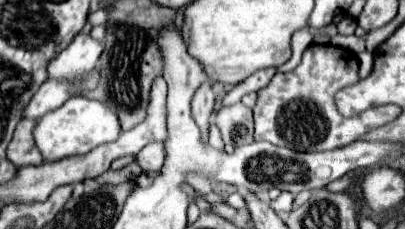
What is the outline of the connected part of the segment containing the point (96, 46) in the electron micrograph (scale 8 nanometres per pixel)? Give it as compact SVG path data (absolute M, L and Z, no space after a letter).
M76 35L76 39L48 63L48 79L76 79L76 75L92 71L102 51L104 43L94 41L90 35Z

